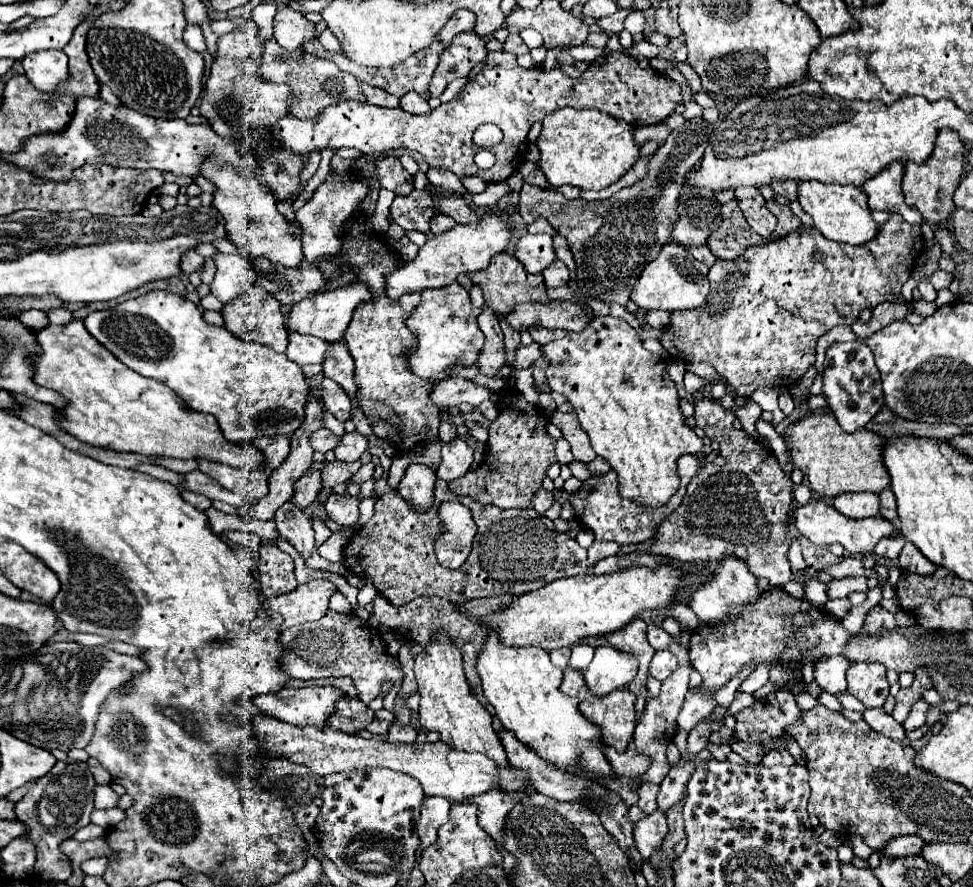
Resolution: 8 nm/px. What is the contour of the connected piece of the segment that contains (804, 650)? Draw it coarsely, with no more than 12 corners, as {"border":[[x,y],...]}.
{"border":[[782,588],[690,636],[702,688],[678,728],[714,710],[712,688],[770,662],[770,682],[804,682],[802,660],[842,656],[852,638]]}

